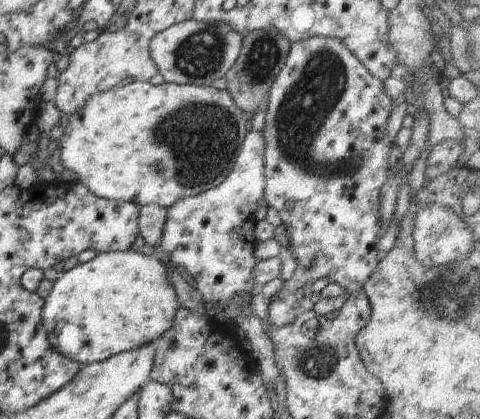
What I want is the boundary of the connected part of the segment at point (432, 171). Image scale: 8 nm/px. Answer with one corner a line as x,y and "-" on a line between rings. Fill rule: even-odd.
444,141
431,146
426,158
425,180
433,181
454,168
462,151
459,141

